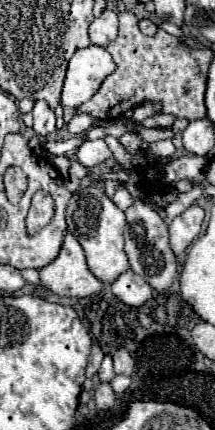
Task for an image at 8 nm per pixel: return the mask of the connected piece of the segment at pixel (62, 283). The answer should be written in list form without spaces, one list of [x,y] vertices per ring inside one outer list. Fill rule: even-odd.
[[[66,233],[60,255],[40,269],[40,281],[62,297],[90,297],[102,289],[102,281],[88,269],[84,249],[72,233]]]

